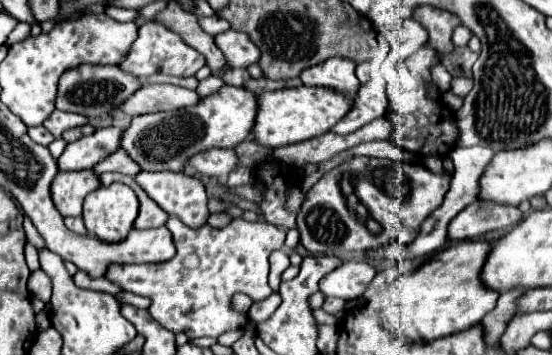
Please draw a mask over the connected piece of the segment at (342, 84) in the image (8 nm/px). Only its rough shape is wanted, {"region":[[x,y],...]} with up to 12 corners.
{"region":[[332,57],[302,71],[308,87],[352,99],[360,89],[352,61]]}

